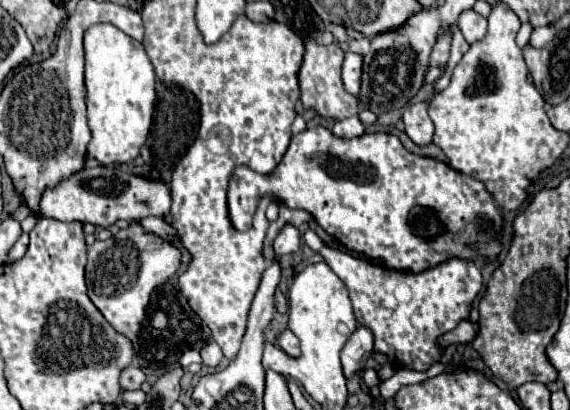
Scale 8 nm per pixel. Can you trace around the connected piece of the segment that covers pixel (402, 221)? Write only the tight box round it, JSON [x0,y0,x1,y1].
[227,125,503,273]

